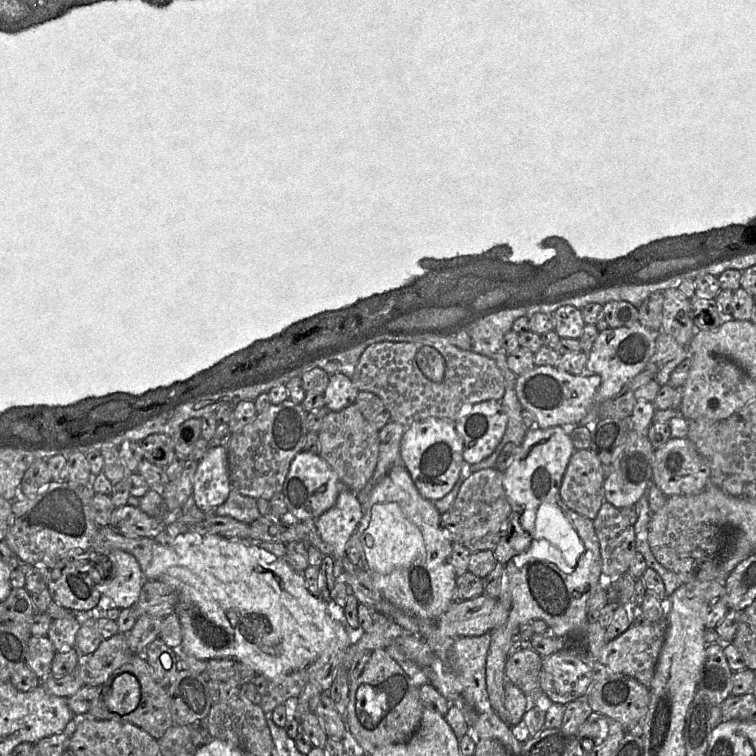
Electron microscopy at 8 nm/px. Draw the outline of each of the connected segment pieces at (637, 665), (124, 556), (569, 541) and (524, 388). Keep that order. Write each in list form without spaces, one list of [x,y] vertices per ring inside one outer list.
[[[644,622],[631,625],[624,633],[604,645],[597,668],[606,668],[612,672],[623,673],[650,687],[661,652],[667,624],[665,622]]]
[[[114,550],[107,556],[110,574],[98,584],[98,590],[106,595],[111,605],[118,609],[133,608],[139,600],[145,578],[136,558],[122,550]]]
[[[543,503],[536,512],[537,539],[545,539],[556,546],[566,563],[575,568],[585,550],[583,541],[557,505]]]
[[[535,366],[533,369],[517,376],[515,392],[522,408],[534,415],[538,428],[549,429],[555,426],[564,426],[570,429],[576,427],[596,403],[600,385],[601,377],[597,374],[573,375],[556,366]]]

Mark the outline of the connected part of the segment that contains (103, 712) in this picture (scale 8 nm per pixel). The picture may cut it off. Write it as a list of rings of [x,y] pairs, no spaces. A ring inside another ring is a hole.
[[[133,654],[128,662],[113,672],[112,677],[101,686],[101,694],[93,702],[87,715],[97,720],[116,720],[131,723],[146,731],[156,740],[159,740],[167,729],[174,725],[171,714],[171,697],[168,689],[157,682],[152,667],[141,654]],[[122,673],[130,673],[138,679],[141,694],[139,705],[133,712],[126,715],[117,715],[108,710],[105,703],[105,695],[111,687],[114,677]]]

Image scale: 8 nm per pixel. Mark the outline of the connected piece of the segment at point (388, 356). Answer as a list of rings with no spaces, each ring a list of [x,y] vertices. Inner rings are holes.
[[[413,335],[425,337],[419,342],[381,342],[368,347],[361,355],[351,378],[359,391],[378,396],[391,414],[391,420],[405,428],[428,419],[440,418],[454,423],[463,407],[487,400],[501,401],[505,381],[495,361],[488,357],[455,346],[449,337],[439,335]]]

